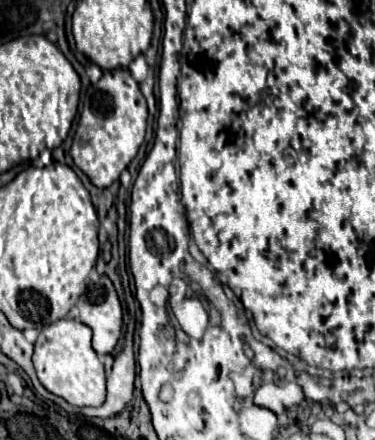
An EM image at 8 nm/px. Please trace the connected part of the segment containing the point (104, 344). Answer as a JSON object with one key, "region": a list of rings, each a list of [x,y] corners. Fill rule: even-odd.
{"region":[[[102,275],[98,283],[90,283],[76,307],[80,309],[80,321],[92,329],[94,351],[108,355],[116,347],[122,329],[122,305],[112,281]]]}

